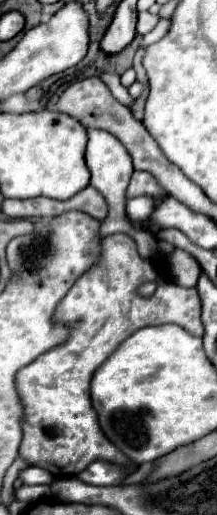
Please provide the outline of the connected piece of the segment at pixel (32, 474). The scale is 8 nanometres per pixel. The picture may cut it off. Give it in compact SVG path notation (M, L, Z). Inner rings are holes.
M29 467L29 469L25 469L25 471L19 475L19 479L21 479L21 483L25 485L39 485L39 483L49 485L49 483L53 481L53 477L51 477L47 471L39 469L39 467Z

